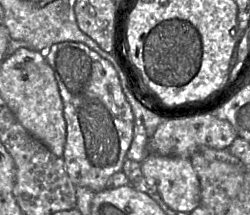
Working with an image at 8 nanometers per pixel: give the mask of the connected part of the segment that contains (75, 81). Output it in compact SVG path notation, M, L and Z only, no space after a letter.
M61 42L52 45L44 55L53 69L63 101L66 122L63 160L67 173L75 187L86 187L93 193L100 192L107 188L107 182L113 174L122 171L134 134L132 107L123 93L120 78L112 64L87 45L79 42Z

